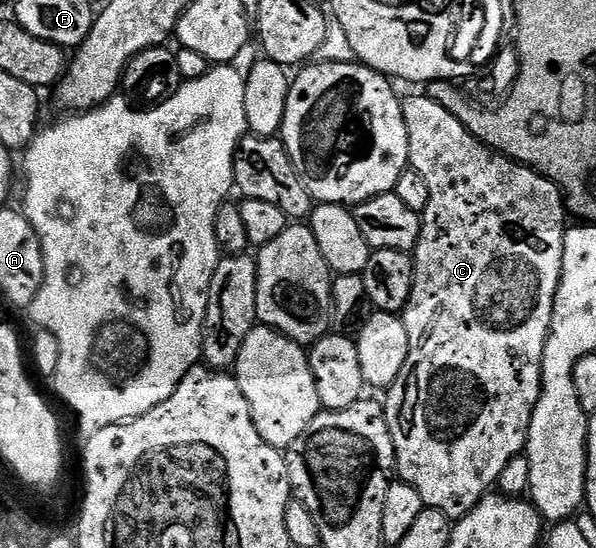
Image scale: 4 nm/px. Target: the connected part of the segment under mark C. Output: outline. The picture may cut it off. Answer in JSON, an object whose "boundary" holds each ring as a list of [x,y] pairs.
{"boundary":[[[428,95],[409,98],[406,96],[402,100],[401,110],[409,132],[409,163],[412,169],[419,171],[427,179],[429,206],[423,214],[419,243],[413,257],[411,295],[403,310],[409,350],[403,371],[384,394],[385,418],[391,431],[391,439],[395,443],[396,476],[415,487],[415,491],[419,491],[419,499],[423,499],[425,508],[443,511],[443,515],[450,519],[460,519],[469,514],[492,490],[489,488],[504,475],[505,468],[512,463],[513,457],[520,458],[525,451],[531,415],[541,394],[541,364],[545,358],[545,344],[549,338],[551,315],[563,267],[563,239],[567,228],[565,194],[555,182],[543,174],[536,173],[534,169],[520,165],[517,161],[509,160],[496,149],[475,139],[475,135],[471,135],[471,131],[467,131],[467,127],[463,127],[463,123],[455,119],[451,111],[432,101]]]}

